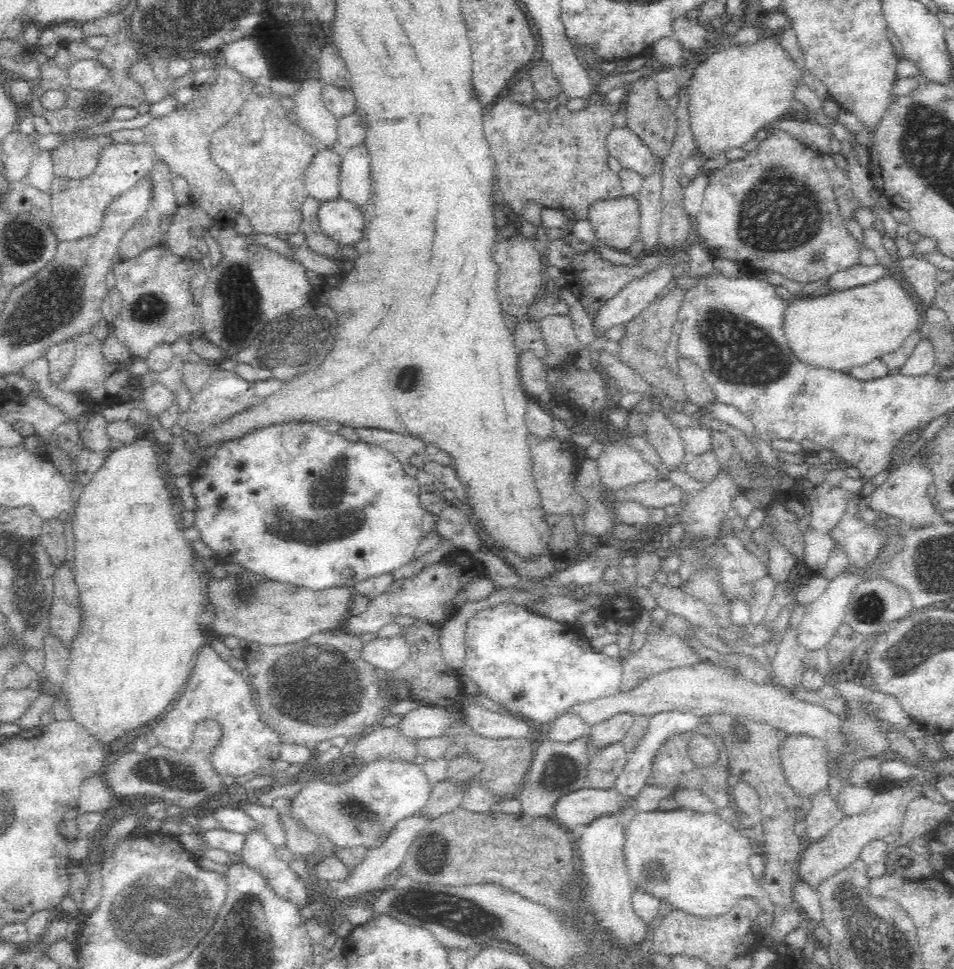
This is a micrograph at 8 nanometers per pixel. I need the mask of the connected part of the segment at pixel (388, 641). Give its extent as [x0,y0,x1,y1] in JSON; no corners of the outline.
[359,636,408,674]

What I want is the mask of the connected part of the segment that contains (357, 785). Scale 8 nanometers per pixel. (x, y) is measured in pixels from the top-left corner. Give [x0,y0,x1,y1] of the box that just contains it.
[292,762,430,849]

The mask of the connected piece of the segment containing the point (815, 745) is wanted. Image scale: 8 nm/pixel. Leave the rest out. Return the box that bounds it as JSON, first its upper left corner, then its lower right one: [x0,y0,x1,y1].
[780,737,828,800]

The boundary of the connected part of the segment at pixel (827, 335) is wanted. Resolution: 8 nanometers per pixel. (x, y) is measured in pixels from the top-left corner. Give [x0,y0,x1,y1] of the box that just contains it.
[782,274,922,373]

